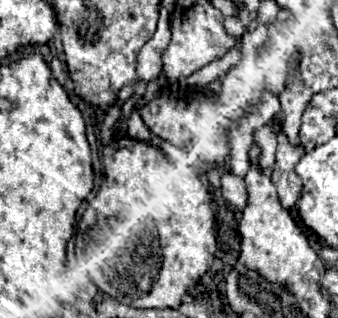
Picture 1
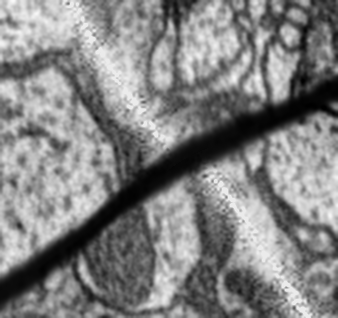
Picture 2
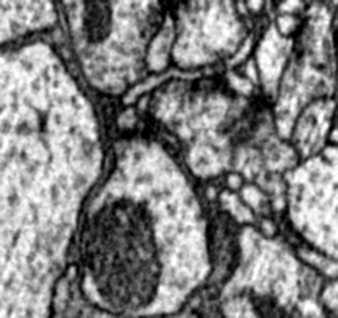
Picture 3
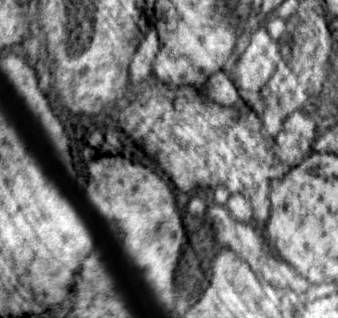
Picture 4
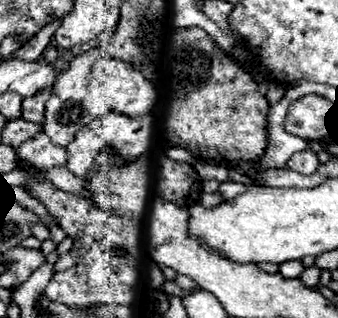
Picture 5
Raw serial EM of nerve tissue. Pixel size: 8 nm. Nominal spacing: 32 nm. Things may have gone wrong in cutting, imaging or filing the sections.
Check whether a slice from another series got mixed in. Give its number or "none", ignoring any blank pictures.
5

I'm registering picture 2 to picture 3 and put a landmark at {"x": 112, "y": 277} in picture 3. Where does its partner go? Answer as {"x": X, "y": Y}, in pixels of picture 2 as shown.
{"x": 108, "y": 268}

